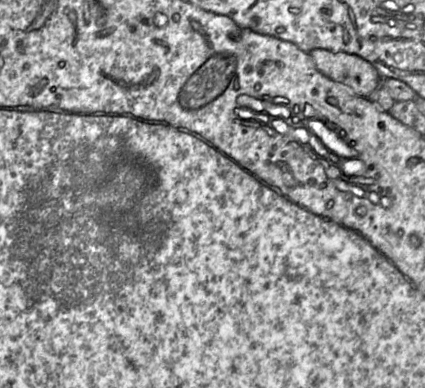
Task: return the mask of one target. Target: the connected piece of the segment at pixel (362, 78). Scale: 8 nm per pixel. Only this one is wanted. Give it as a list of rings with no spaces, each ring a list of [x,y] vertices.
[[[322,48],[306,51],[321,74],[356,96],[369,97],[382,83],[377,69],[357,54]]]

